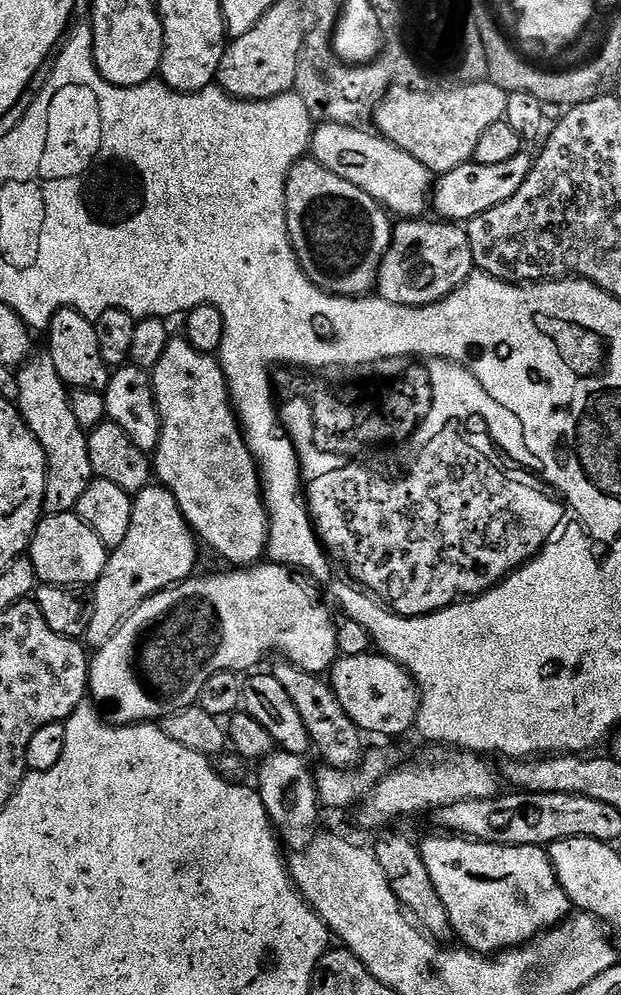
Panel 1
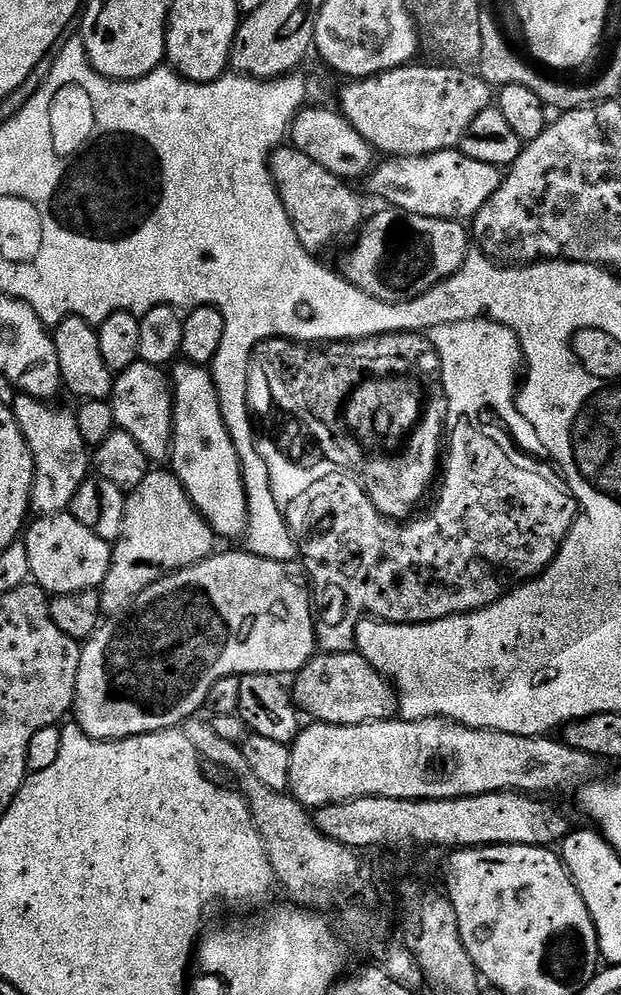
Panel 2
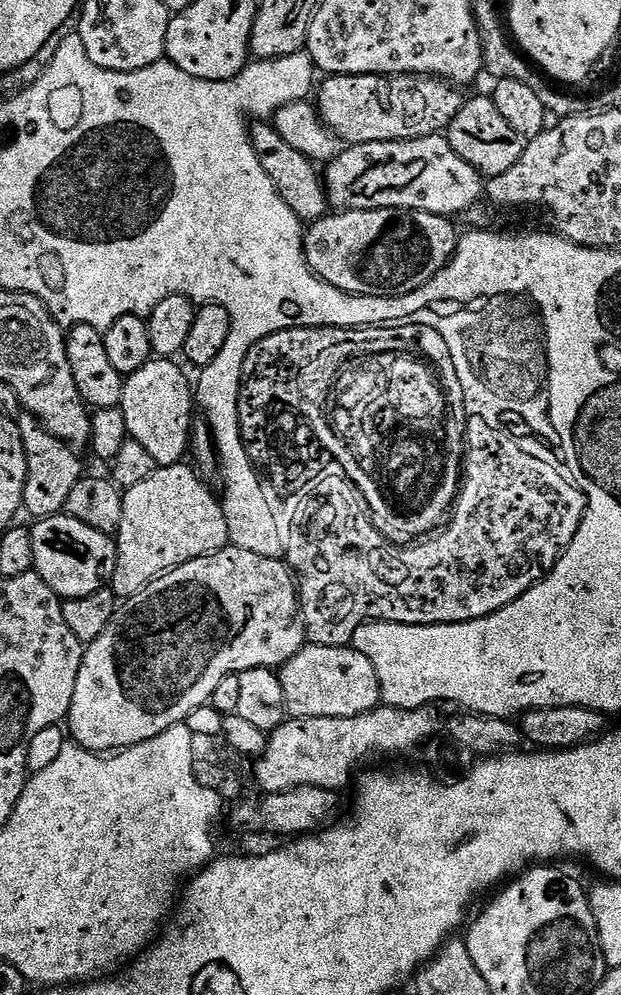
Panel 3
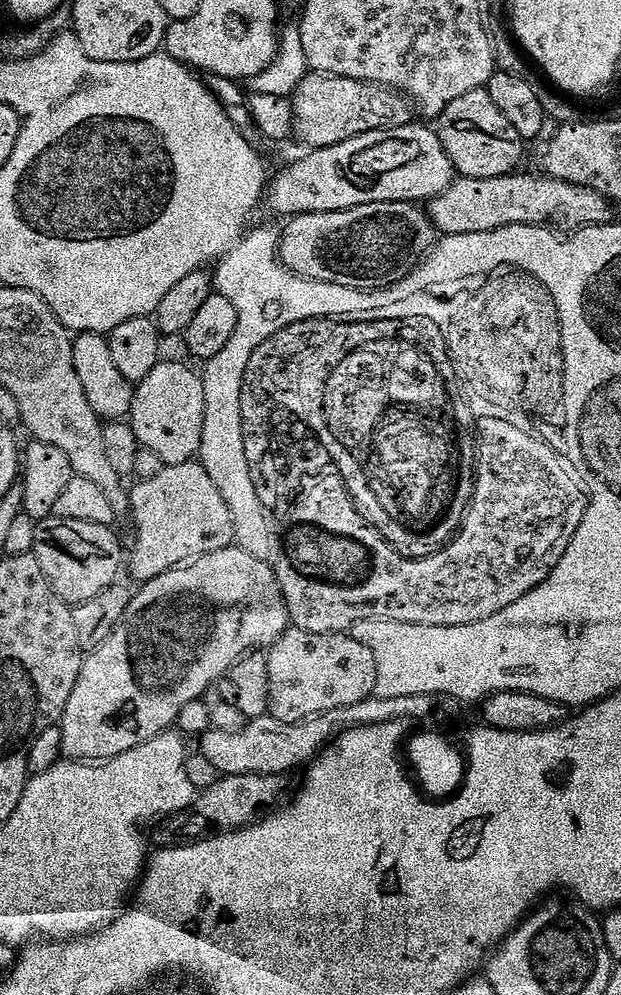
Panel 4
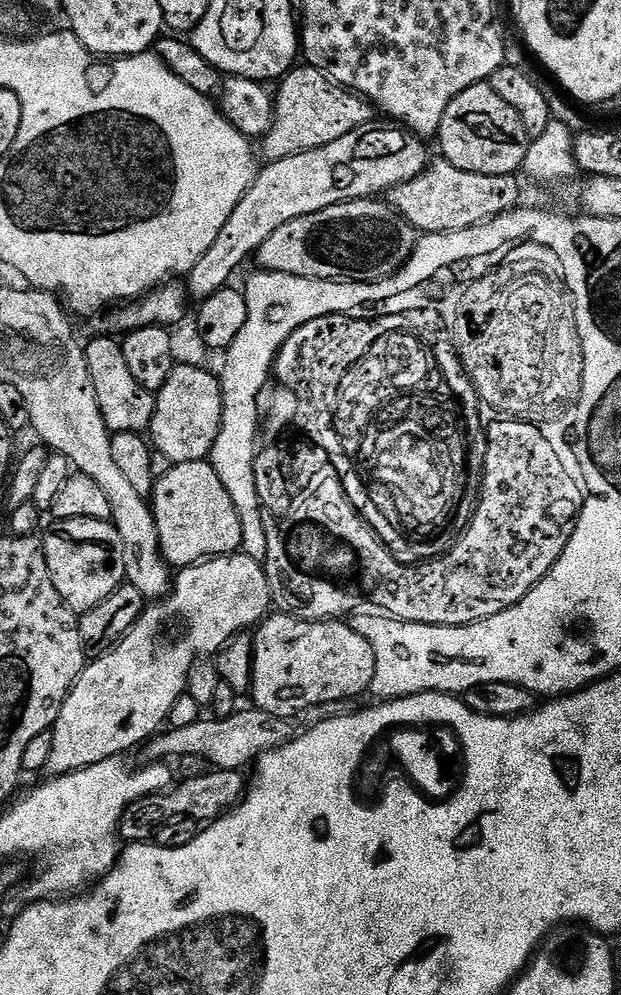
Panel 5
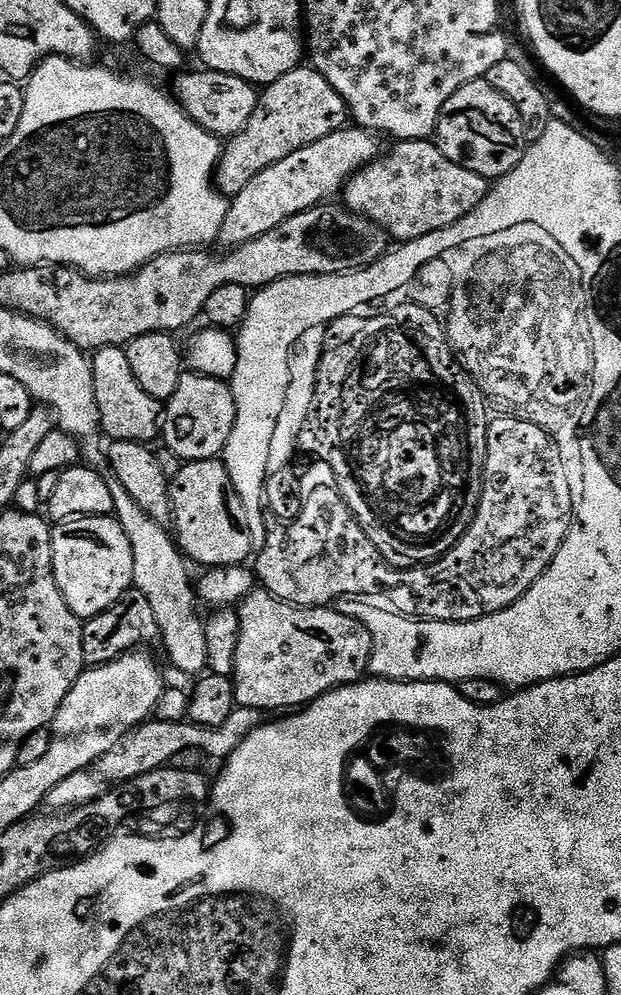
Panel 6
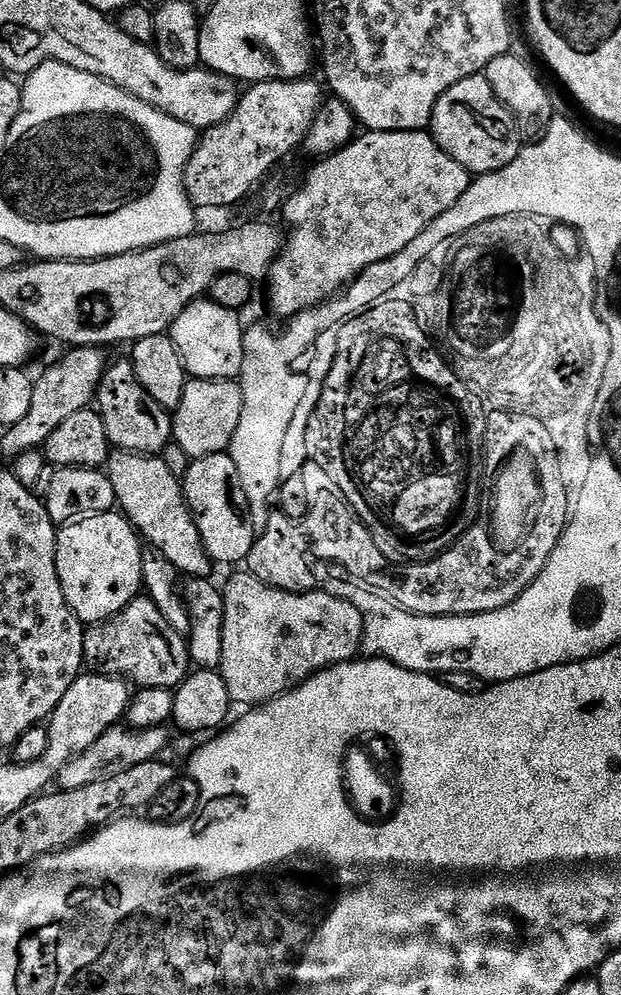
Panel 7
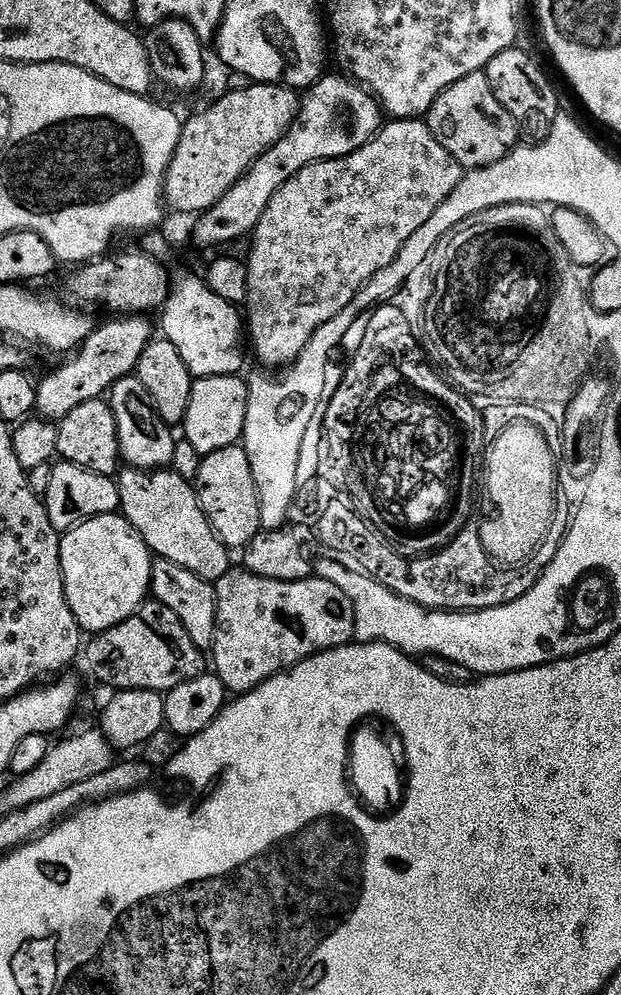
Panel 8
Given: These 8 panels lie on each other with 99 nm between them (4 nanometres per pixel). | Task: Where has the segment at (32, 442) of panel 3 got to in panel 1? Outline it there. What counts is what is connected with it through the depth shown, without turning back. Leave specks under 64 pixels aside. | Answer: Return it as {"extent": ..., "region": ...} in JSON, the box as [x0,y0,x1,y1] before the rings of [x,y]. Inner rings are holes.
{"extent":[14,354,94,515],"region":[[[47,354],[29,355],[19,365],[18,398],[14,402],[20,410],[20,416],[26,426],[38,438],[42,450],[46,454],[46,494],[44,510],[47,515],[75,512],[78,498],[86,494],[86,486],[94,479],[90,466],[90,450],[88,449],[88,432],[78,426],[74,418],[74,410],[70,410],[70,389],[54,370],[54,362]]]}

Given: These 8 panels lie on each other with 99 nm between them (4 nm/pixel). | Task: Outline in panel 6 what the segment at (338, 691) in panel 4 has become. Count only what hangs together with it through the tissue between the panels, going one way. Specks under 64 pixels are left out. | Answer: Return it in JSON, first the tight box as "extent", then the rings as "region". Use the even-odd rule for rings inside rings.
{"extent":[232,590,372,714],"region":[[[253,590],[249,596],[245,596],[238,605],[240,613],[240,633],[238,634],[238,654],[234,654],[234,670],[232,671],[232,685],[236,691],[236,703],[241,708],[253,708],[262,714],[276,712],[279,708],[288,708],[284,710],[300,710],[312,703],[322,694],[329,692],[331,688],[341,688],[347,684],[357,684],[359,680],[365,679],[368,672],[368,663],[372,657],[372,639],[370,630],[362,626],[354,618],[350,618],[348,613],[343,610],[337,610],[332,606],[321,606],[319,608],[296,608],[284,600],[271,596],[266,590]]]}

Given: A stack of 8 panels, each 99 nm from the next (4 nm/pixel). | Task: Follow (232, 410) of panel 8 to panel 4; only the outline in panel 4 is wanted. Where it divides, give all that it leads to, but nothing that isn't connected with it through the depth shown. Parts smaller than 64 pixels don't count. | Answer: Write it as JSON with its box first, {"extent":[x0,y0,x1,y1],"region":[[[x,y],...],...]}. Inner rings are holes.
{"extent":[130,359,206,465],"region":[[[165,359],[138,385],[130,423],[142,448],[154,450],[164,465],[187,464],[200,455],[202,426],[206,418],[206,394],[199,371]]]}

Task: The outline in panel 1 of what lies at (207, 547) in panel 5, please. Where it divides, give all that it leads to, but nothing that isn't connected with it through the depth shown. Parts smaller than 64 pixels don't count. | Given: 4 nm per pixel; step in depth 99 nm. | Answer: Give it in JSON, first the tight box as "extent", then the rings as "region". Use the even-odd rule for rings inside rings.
{"extent":[86,482,198,646],"region":[[[153,482],[143,488],[137,496],[133,496],[130,530],[127,532],[125,540],[122,541],[122,546],[111,549],[106,562],[106,570],[102,570],[99,580],[94,585],[94,591],[91,593],[92,617],[86,633],[87,643],[89,645],[92,643],[92,646],[104,644],[120,629],[122,621],[134,609],[142,606],[142,602],[146,602],[146,598],[189,579],[197,571],[196,544],[198,545],[196,533],[186,522],[178,502],[174,502],[174,494],[170,494],[170,490],[166,490],[163,484]]]}

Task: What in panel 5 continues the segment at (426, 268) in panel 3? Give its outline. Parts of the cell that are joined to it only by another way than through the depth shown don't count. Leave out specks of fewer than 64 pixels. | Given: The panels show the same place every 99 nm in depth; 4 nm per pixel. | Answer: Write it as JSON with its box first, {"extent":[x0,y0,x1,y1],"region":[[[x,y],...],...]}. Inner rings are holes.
{"extent":[255,198,418,284],"region":[[[380,198],[347,200],[345,204],[335,204],[326,210],[318,210],[314,214],[306,214],[302,218],[294,218],[286,222],[286,226],[278,226],[266,242],[256,250],[255,263],[265,272],[290,274],[311,280],[338,280],[353,284],[354,282],[370,282],[377,284],[387,276],[393,276],[400,267],[412,257],[416,248],[418,233],[408,222],[407,216],[400,215],[392,209],[392,205]]]}

